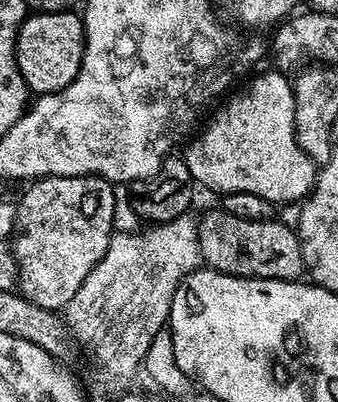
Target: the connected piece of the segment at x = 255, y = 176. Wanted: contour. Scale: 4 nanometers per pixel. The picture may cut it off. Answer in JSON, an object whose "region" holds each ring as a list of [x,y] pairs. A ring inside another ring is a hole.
{"region":[[[279,70],[271,71],[254,77],[252,85],[237,96],[229,95],[219,105],[221,108],[215,109],[216,117],[205,126],[204,133],[182,152],[199,187],[217,188],[220,194],[258,194],[258,198],[273,202],[300,202],[316,185],[318,166],[296,140],[293,81]]]}

